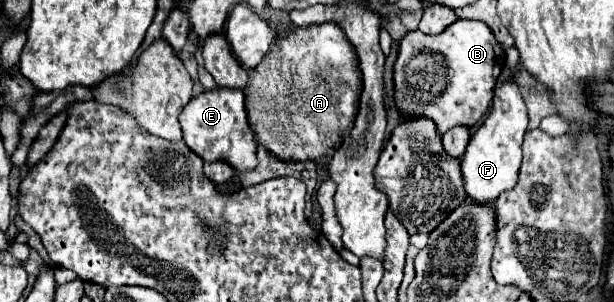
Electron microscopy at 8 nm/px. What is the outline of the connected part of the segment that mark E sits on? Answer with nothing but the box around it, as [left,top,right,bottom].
[178,88,258,172]

